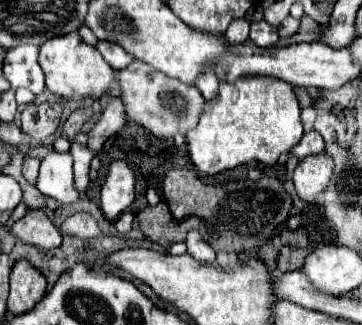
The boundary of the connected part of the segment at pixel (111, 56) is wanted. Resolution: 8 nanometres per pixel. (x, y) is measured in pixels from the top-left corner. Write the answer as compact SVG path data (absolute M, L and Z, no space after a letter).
M98 40L96 50L104 56L104 60L114 68L114 70L122 70L132 62L132 56L124 52L124 48L120 48L114 42L106 42L106 40Z

